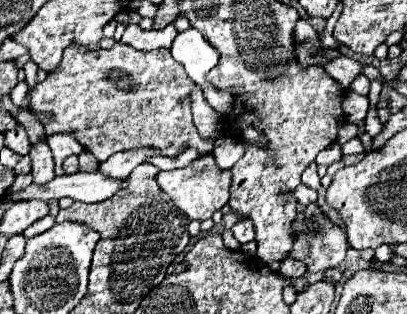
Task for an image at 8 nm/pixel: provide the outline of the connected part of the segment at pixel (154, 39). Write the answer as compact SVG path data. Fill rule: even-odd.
M128 24L120 42L146 52L146 50L156 50L156 48L170 48L176 34L178 30L174 28L174 24L168 24L162 30L142 30L140 26Z

